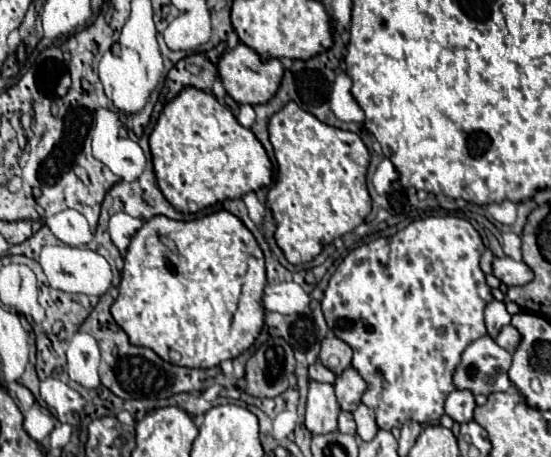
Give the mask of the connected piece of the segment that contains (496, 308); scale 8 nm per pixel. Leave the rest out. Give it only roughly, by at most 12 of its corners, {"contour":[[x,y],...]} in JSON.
{"contour":[[493,301],[485,309],[487,335],[495,339],[511,315],[505,303]]}

